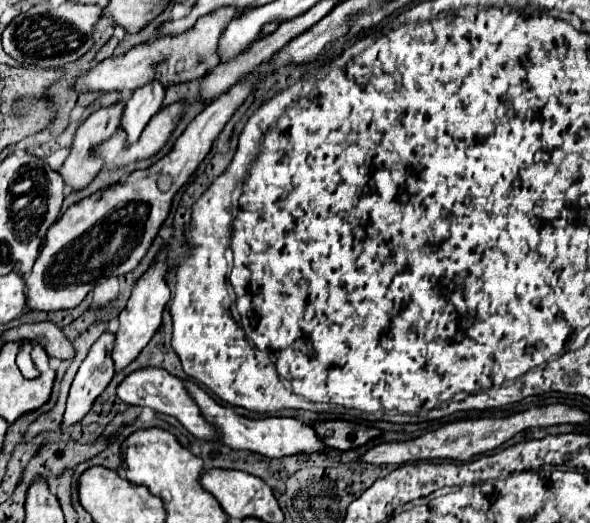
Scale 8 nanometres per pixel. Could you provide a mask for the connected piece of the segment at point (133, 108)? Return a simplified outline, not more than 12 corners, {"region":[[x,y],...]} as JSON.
{"region":[[150,82],[124,104],[120,130],[136,142],[160,110],[164,86]]}

